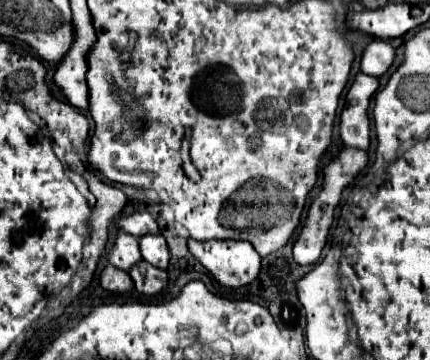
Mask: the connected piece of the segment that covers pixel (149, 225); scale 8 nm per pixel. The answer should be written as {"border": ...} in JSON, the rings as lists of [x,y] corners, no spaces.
{"border":[[[135,212],[135,214],[129,214],[129,216],[121,216],[117,220],[117,226],[123,232],[137,236],[137,238],[139,238],[139,234],[151,234],[151,232],[159,234],[159,228],[157,228],[157,224],[155,224],[155,220],[151,218],[149,212]]]}

